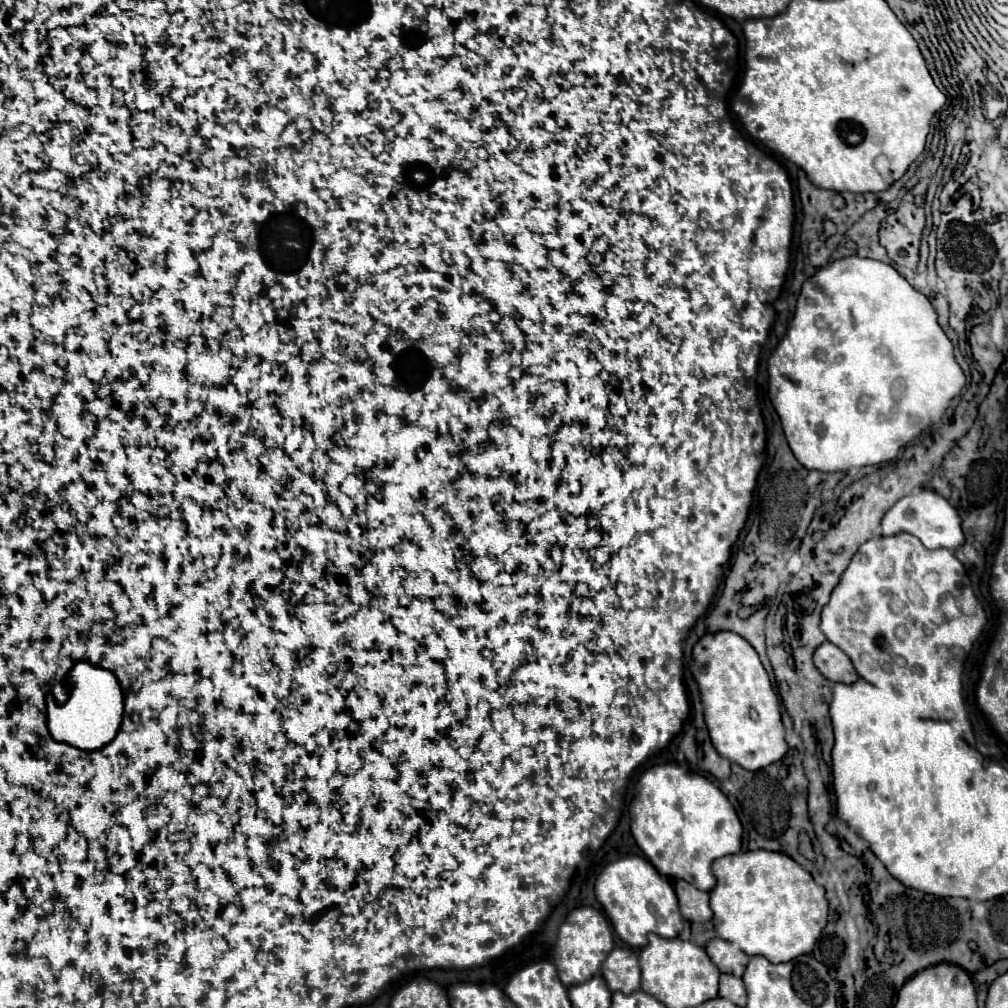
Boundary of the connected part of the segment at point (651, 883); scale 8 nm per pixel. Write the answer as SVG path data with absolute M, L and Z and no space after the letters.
M631 855L607 863L595 881L595 897L601 903L619 939L631 947L645 947L649 933L671 939L683 931L683 917L677 907L673 885L663 875L659 875L645 857Z

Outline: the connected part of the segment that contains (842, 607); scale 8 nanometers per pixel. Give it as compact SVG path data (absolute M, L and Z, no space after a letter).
M899 533L893 537L879 537L879 539L869 539L867 543L863 543L859 547L859 551L853 555L849 567L843 571L839 585L833 589L831 593L831 601L823 607L821 613L821 631L825 633L825 637L837 645L841 651L845 651L849 655L849 659L853 661L859 677L863 677L865 681L869 681L871 685L877 687L885 687L889 683L901 683L903 689L909 691L919 691L923 693L923 719L937 719L937 721L953 721L959 719L961 715L965 715L965 705L963 705L963 683L961 683L961 675L963 675L963 665L965 665L965 657L963 657L963 645L969 645L969 651L975 643L975 639L981 635L983 625L985 625L985 611L979 605L977 597L973 595L971 589L971 581L965 573L965 567L961 565L961 561L955 557L955 553L951 549L925 549L925 545L909 535L909 533Z

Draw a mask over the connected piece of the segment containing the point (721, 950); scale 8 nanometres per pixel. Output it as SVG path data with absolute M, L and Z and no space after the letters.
M719 937L711 939L707 943L705 951L721 973L731 973L735 977L741 977L749 963L749 957L741 949L737 949L735 945L731 945L729 941L719 939Z

